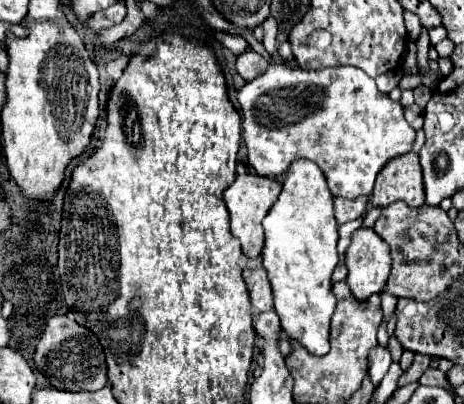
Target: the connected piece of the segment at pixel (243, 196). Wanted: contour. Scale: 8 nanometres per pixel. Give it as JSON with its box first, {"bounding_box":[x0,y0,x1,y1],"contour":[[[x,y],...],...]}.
{"bounding_box":[223,174,281,258],"contour":[[[239,174],[235,178],[235,182],[223,192],[223,200],[227,204],[227,210],[231,214],[231,234],[235,238],[239,238],[241,242],[241,250],[247,258],[255,258],[261,254],[263,244],[265,244],[265,234],[263,234],[263,226],[261,220],[265,218],[267,210],[273,206],[275,198],[279,196],[281,184],[275,178],[269,176],[259,176],[259,174]]]}

